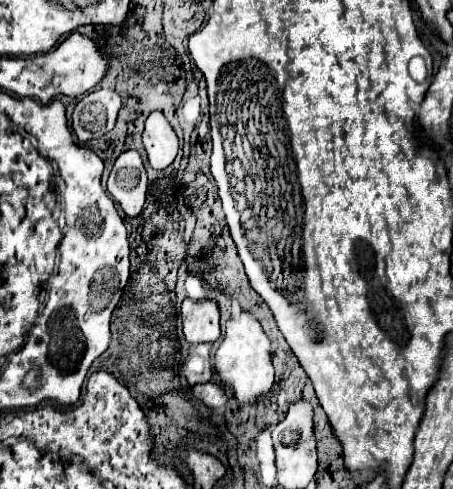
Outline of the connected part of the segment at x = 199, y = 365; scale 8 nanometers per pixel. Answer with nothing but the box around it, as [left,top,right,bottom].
[182,343,214,385]

